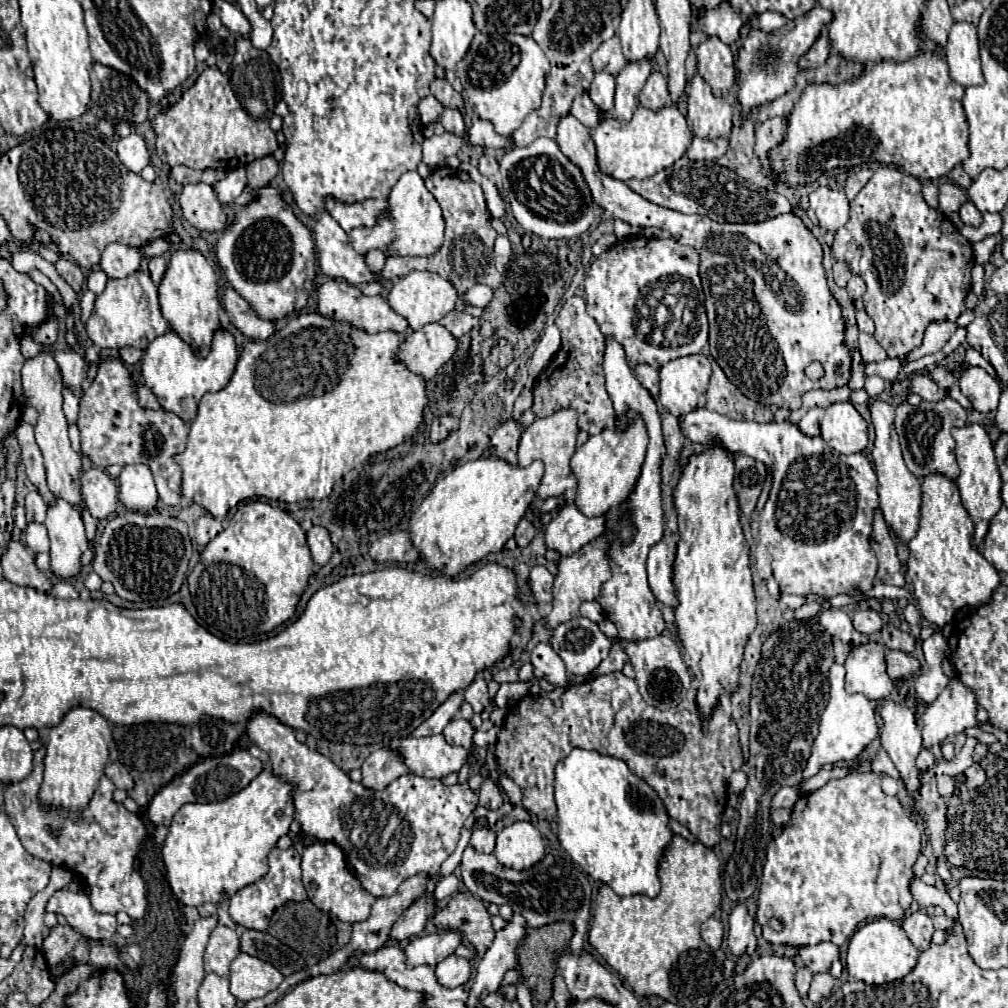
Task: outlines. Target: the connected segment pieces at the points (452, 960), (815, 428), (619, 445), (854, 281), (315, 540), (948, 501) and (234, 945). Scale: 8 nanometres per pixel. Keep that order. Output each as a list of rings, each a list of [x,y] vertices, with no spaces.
[[[449,955],[445,957],[437,969],[435,969],[435,975],[437,975],[437,981],[445,987],[461,987],[461,985],[467,985],[471,981],[471,963],[459,955]]]
[[[815,407],[815,409],[809,409],[807,415],[799,421],[799,429],[805,433],[805,435],[819,435],[819,421],[821,421],[821,415],[823,415],[823,409]]]
[[[625,415],[625,427],[621,427],[621,419],[615,421],[613,429],[601,431],[601,435],[591,435],[573,455],[571,469],[577,477],[577,497],[575,505],[587,515],[601,515],[613,507],[619,507],[633,491],[633,483],[637,483],[641,465],[645,459],[649,437],[645,435],[645,423],[641,423],[641,415]]]
[[[853,275],[849,279],[849,283],[847,283],[845,289],[847,289],[847,293],[849,293],[851,299],[859,299],[865,293],[865,281],[859,275]]]
[[[311,527],[307,531],[307,543],[309,543],[309,549],[311,549],[311,557],[317,565],[325,565],[331,559],[333,545],[331,545],[327,529]]]
[[[927,475],[923,479],[919,531],[909,541],[907,577],[913,581],[921,615],[938,627],[951,623],[961,607],[989,603],[993,591],[1001,585],[999,571],[973,545],[973,531],[973,521],[961,505],[955,481]]]
[[[217,925],[215,931],[209,937],[207,949],[205,949],[205,971],[217,973],[219,977],[229,975],[231,961],[239,955],[239,935],[237,931]]]

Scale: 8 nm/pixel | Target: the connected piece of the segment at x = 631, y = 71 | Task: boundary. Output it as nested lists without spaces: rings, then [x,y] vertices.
[[[641,59],[641,63],[625,63],[625,67],[617,75],[617,91],[615,91],[615,109],[613,113],[621,121],[629,121],[633,111],[639,105],[639,91],[645,85],[645,79],[655,69],[653,59]]]

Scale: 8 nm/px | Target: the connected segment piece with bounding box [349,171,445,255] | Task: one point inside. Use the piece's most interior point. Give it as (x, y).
(416, 228)

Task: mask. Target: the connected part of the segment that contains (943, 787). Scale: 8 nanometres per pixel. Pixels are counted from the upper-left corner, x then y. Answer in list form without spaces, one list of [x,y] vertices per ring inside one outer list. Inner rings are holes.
[[[941,775],[936,778],[937,789],[942,797],[949,797],[952,795],[955,787],[959,787],[959,783],[955,782],[952,777],[948,775]]]

